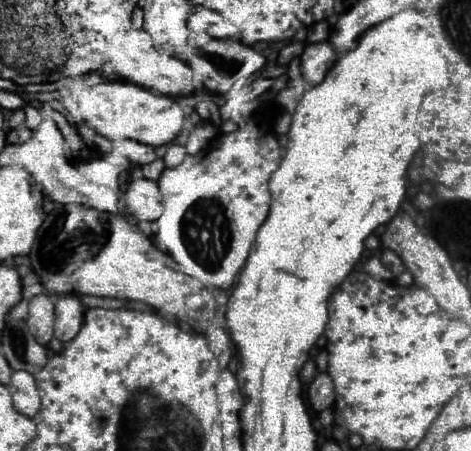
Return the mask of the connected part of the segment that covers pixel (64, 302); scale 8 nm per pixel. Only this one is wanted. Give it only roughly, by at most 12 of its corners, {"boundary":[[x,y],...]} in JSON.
{"boundary":[[73,294],[55,304],[55,336],[69,344],[87,308]]}

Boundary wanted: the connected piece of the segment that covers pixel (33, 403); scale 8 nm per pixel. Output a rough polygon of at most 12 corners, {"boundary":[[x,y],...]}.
{"boundary":[[15,372],[11,388],[15,410],[27,418],[39,414],[37,382]]}

